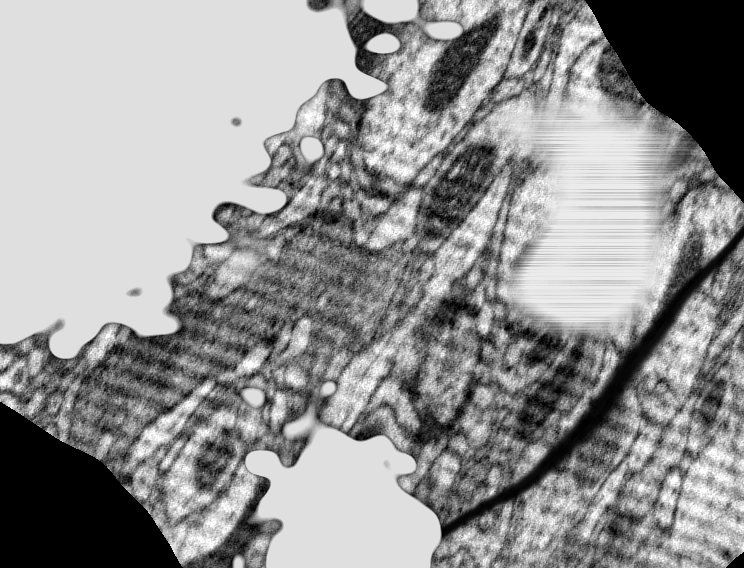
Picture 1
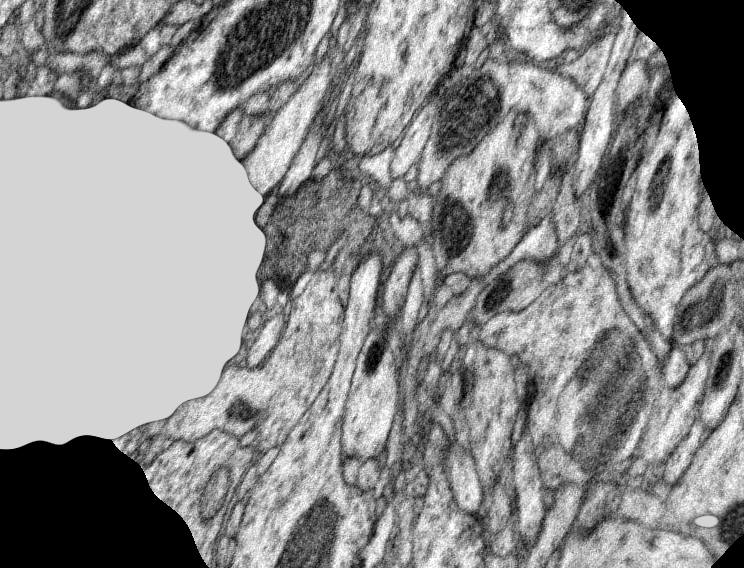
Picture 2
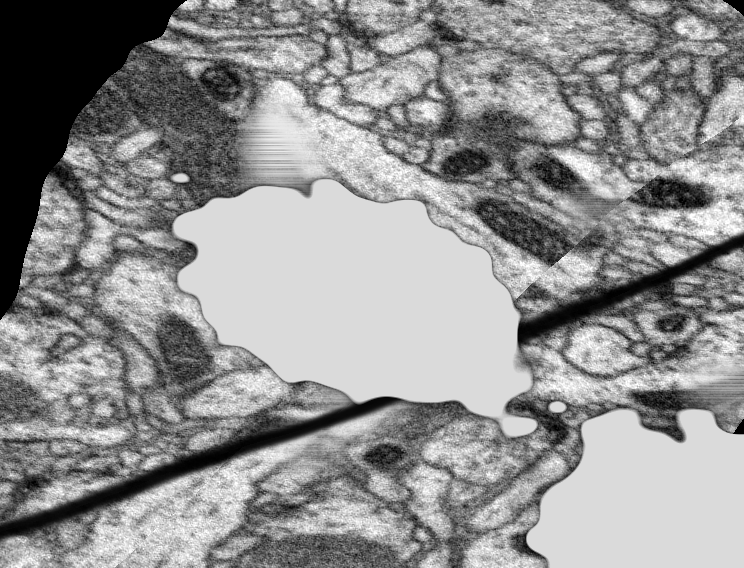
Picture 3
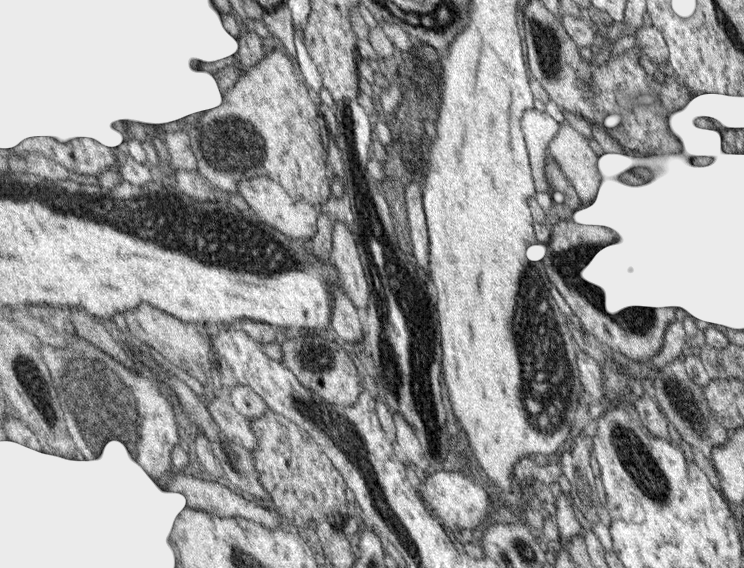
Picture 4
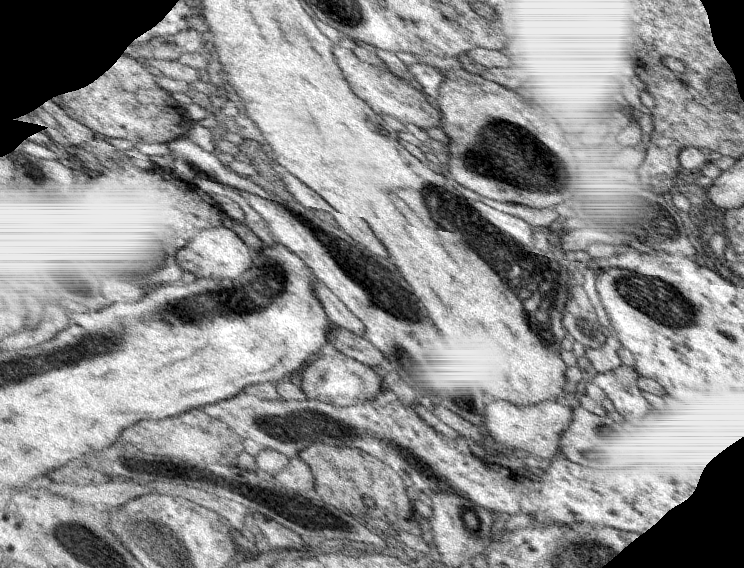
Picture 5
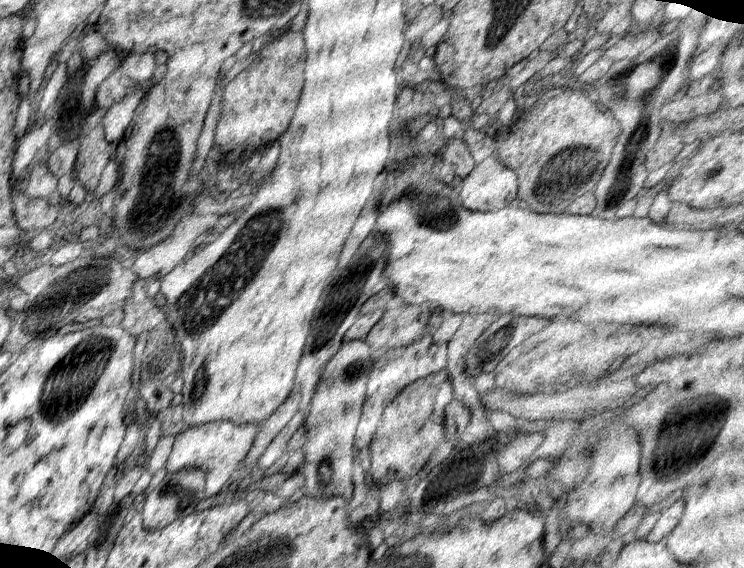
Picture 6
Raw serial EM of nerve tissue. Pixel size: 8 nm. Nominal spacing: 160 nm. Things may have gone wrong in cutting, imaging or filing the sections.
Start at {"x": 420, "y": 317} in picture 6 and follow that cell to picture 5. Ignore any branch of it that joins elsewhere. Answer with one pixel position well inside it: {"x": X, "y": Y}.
{"x": 335, "y": 379}

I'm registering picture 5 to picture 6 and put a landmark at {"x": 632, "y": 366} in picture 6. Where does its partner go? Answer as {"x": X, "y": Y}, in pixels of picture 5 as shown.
{"x": 114, "y": 463}

